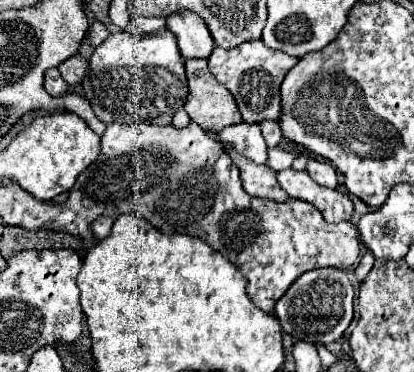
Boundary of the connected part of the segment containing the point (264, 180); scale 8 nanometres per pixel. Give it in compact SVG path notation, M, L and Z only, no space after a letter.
M224 143L224 147L227 147L226 152L232 157L232 161L238 165L240 179L242 179L244 191L248 195L274 199L278 203L288 199L288 193L280 189L280 185L276 181L276 173L270 167L258 165L258 163L250 161L248 157L242 157L240 153L234 153L234 149L227 143Z

